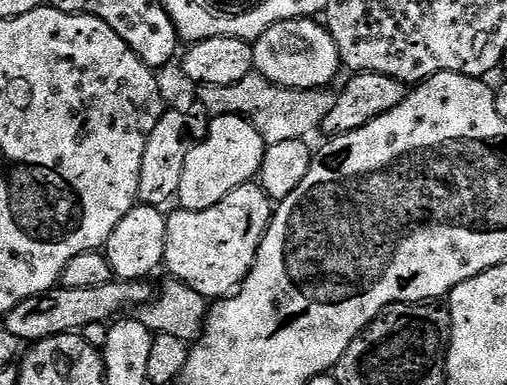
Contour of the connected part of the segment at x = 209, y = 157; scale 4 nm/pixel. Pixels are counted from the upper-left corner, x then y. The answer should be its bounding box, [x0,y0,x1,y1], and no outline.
[176,115,266,210]

